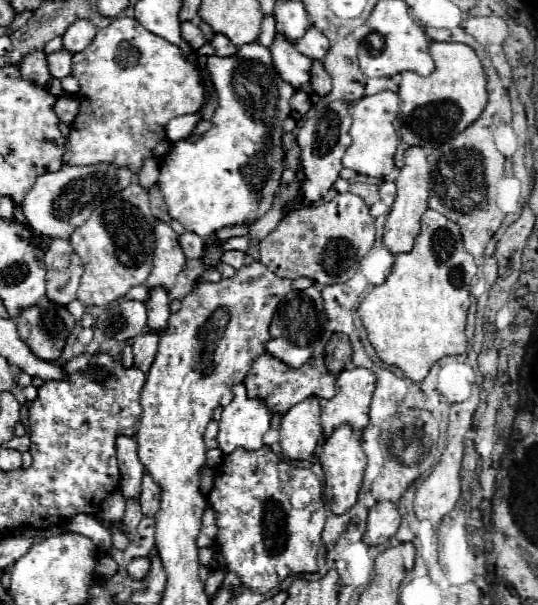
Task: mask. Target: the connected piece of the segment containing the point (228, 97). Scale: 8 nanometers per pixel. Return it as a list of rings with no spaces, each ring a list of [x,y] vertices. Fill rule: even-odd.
[[[259,42],[245,44],[237,50],[237,54],[227,58],[209,56],[207,72],[219,102],[211,118],[213,126],[195,142],[175,142],[173,150],[161,160],[161,174],[157,182],[169,208],[169,216],[181,222],[185,230],[195,232],[201,238],[225,226],[253,226],[271,210],[275,194],[281,186],[281,174],[285,170],[285,148],[281,144],[283,120],[291,112],[289,98],[295,92],[295,88],[283,82],[273,68],[269,48],[261,46]]]

